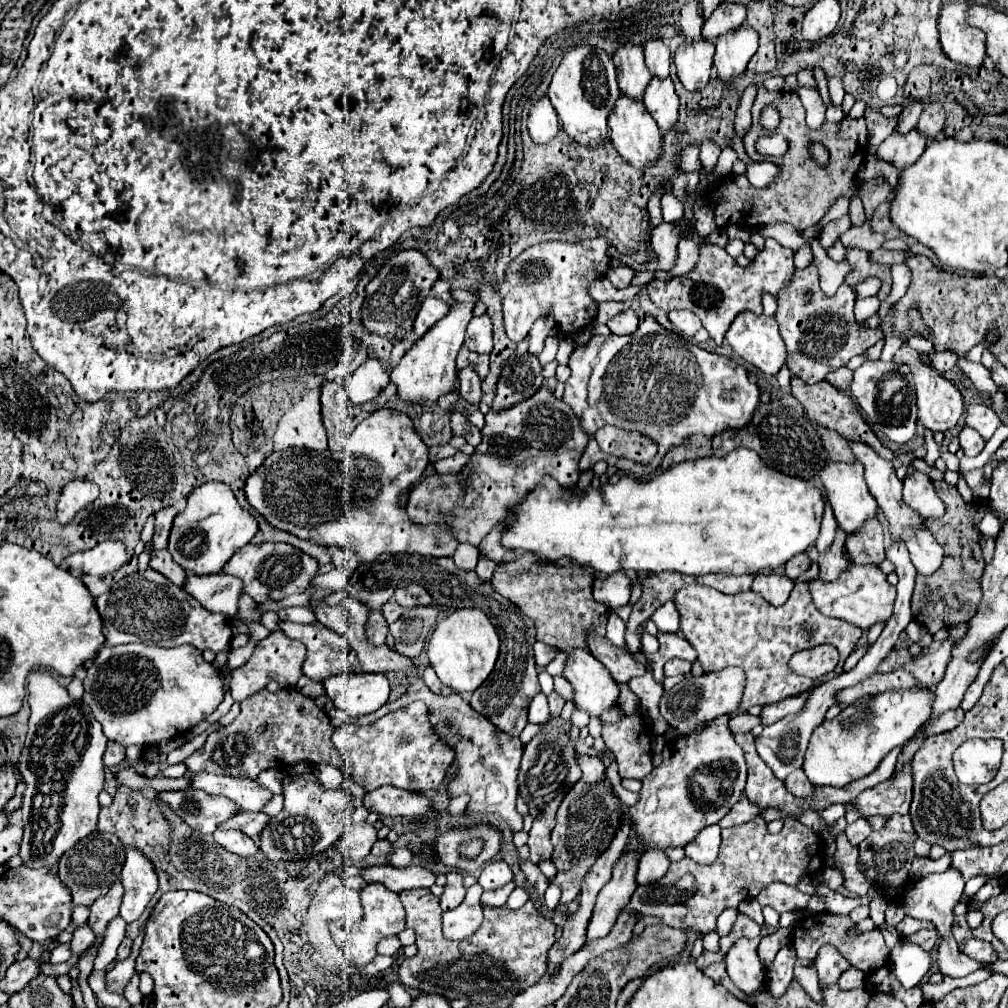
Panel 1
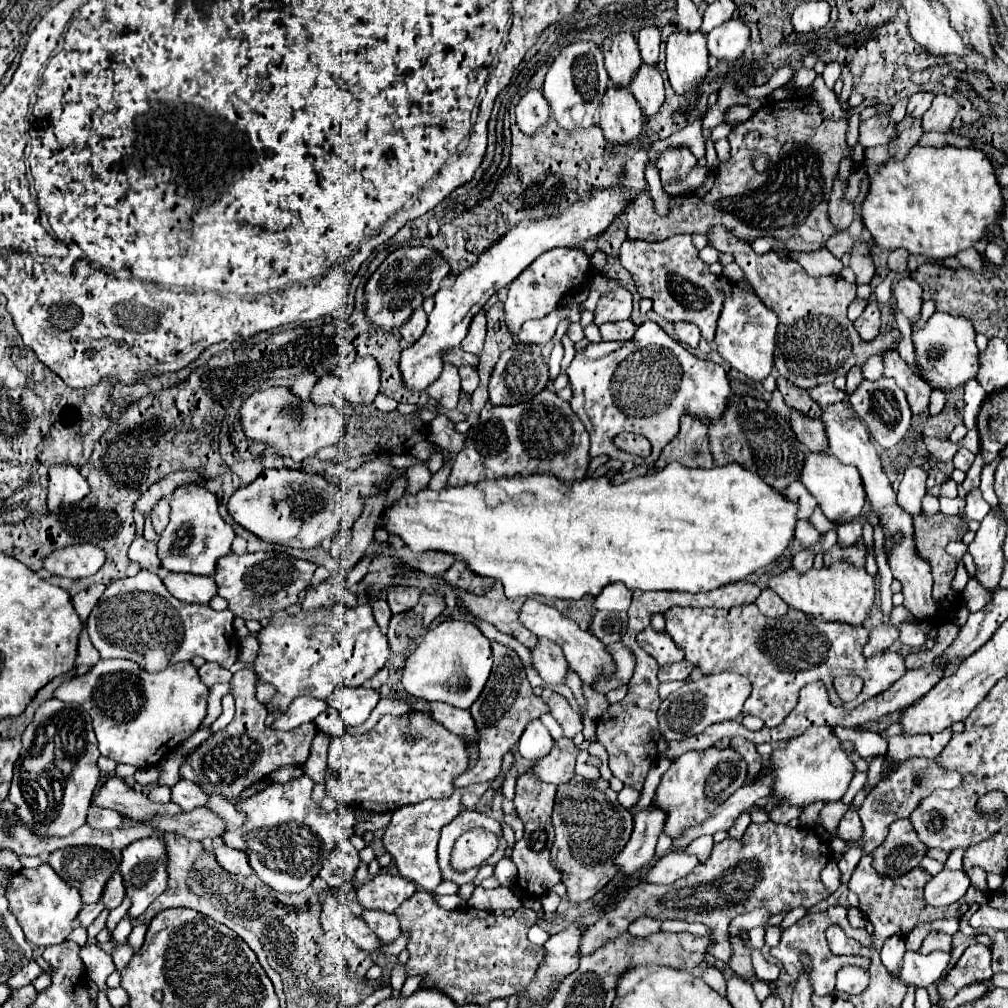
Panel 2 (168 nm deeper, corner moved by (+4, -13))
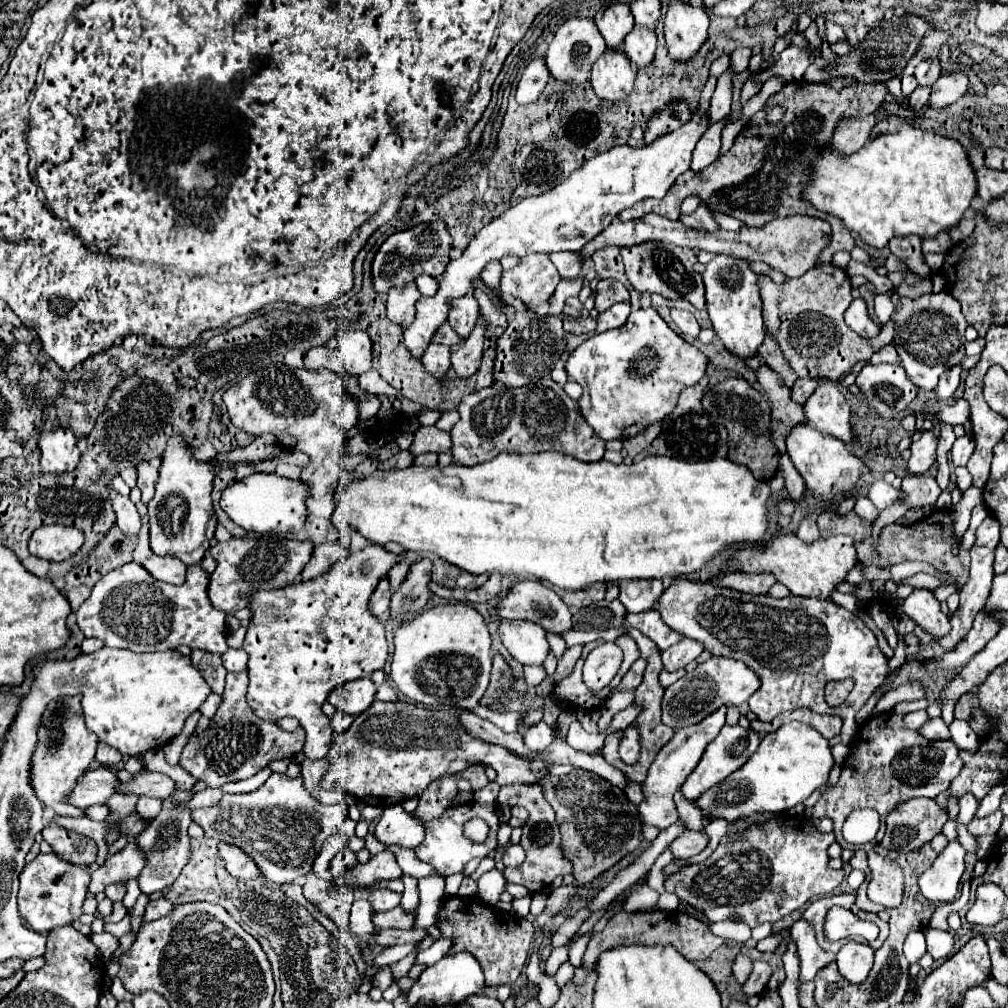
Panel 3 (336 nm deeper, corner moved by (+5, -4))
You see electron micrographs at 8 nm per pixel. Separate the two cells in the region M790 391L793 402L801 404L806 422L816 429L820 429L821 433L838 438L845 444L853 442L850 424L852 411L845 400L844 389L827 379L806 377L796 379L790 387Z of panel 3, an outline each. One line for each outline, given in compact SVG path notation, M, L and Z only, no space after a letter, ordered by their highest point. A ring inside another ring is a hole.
M810 377L796 379L795 383L790 387L791 399L794 403L799 403L802 406L820 382L830 383L830 380Z
M820 382L802 405L806 422L821 433L831 435L846 443L853 442L850 406L845 400L845 390L834 382Z

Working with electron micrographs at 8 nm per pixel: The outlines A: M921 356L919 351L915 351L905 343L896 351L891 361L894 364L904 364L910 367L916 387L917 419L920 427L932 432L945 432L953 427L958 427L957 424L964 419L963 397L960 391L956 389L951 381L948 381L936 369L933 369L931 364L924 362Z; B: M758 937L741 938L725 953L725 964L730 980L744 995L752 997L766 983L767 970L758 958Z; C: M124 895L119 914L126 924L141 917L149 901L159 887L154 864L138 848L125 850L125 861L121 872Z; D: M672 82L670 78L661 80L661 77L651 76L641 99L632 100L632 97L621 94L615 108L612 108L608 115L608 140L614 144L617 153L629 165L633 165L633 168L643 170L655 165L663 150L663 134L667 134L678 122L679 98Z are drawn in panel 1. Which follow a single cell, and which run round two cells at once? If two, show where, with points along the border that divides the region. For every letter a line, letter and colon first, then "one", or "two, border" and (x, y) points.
A: one
B: one
C: one
D: two, border (639, 99), (643, 102), (645, 109), (663, 133)

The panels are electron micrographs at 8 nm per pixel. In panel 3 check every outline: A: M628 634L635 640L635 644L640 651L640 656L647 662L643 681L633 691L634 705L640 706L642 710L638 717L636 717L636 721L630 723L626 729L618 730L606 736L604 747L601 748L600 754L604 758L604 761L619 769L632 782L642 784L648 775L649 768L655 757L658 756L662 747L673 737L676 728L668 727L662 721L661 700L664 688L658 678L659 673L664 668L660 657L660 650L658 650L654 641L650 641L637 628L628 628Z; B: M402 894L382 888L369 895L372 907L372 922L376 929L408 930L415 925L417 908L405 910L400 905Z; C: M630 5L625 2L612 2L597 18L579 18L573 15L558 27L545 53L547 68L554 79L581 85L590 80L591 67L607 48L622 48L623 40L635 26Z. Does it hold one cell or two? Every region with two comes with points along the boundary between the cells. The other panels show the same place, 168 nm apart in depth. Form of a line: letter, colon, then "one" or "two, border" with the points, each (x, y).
A: two, border (635, 721), (641, 747), (638, 759), (633, 764), (624, 763), (617, 752), (622, 730)
B: two, border (399, 904), (387, 910), (372, 912)
C: two, border (595, 19), (595, 26), (607, 47)

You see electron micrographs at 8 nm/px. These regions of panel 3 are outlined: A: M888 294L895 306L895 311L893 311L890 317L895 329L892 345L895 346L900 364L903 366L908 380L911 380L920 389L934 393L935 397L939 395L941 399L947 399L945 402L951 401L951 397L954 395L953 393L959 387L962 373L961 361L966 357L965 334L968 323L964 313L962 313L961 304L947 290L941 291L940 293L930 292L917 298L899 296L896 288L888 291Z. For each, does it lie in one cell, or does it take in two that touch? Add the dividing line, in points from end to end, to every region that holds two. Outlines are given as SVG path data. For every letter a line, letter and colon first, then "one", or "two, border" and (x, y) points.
A: two, border (960, 364), (952, 365), (938, 378), (937, 384), (933, 389), (934, 392)

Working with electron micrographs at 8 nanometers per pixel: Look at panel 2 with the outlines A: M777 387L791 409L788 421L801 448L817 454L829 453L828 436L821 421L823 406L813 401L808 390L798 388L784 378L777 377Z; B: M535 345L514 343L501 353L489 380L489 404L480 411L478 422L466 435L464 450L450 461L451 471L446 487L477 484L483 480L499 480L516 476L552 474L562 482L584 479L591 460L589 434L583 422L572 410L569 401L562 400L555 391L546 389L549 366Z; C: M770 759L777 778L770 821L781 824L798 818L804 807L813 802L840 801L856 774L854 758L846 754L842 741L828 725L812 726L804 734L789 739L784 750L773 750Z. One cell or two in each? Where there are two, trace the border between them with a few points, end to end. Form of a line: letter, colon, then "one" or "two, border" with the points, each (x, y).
A: two, border (791, 409), (795, 409), (806, 416), (812, 416), (820, 421)
B: two, border (545, 389), (541, 389), (520, 403), (512, 405), (489, 404)
C: two, border (774, 805), (782, 801), (789, 801), (803, 807)

